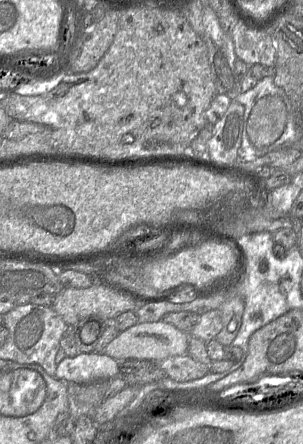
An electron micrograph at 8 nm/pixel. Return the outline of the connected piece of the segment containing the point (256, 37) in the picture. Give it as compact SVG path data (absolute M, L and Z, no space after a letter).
M238 22L231 38L238 59L250 66L254 64L274 66L276 48L266 29L255 29Z

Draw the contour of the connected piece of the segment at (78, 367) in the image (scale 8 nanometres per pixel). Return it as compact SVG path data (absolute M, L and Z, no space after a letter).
M79 353L75 357L65 357L56 368L55 377L65 383L86 384L91 378L112 378L119 371L119 362L104 353Z

